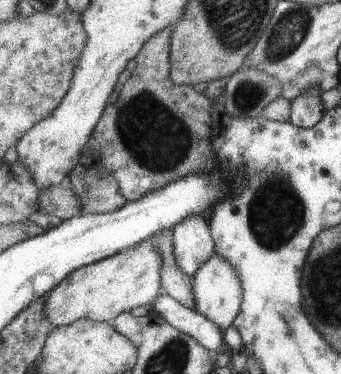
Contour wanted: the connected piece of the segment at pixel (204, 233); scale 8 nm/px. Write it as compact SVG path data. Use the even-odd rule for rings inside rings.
M186 215L172 227L172 250L178 268L191 276L214 252L207 216Z

